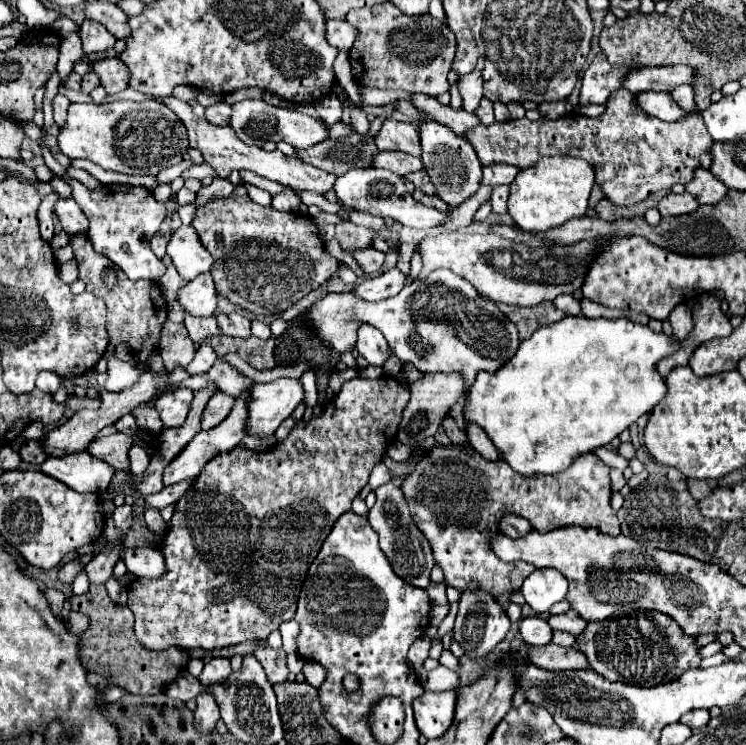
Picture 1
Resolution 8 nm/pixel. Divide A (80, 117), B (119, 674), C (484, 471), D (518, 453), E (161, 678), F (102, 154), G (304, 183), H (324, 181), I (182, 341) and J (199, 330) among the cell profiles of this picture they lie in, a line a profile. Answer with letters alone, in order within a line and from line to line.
A F
B E
C
D
G H
I
J

